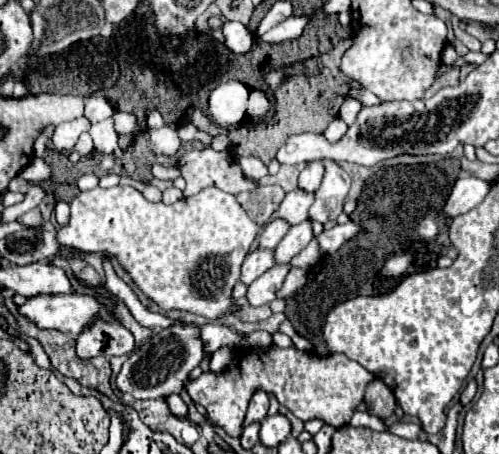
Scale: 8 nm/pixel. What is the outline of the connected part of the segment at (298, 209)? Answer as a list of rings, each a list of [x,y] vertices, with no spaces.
[[[295,189],[285,195],[285,199],[281,201],[279,209],[273,213],[271,219],[285,219],[289,225],[301,223],[303,219],[307,219],[307,211],[309,211],[311,203],[313,203],[313,193]]]

